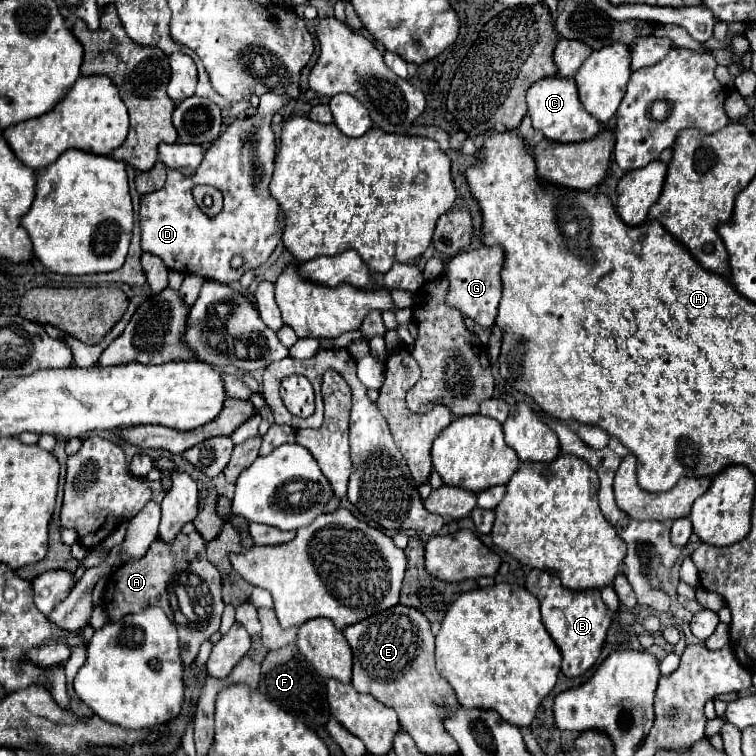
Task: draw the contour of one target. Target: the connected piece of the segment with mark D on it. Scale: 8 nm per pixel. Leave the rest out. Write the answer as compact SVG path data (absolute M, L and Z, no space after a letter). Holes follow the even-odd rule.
M277 93L261 95L261 105L259 105L257 115L233 121L227 127L227 131L221 133L221 137L217 137L217 141L213 141L211 147L205 151L205 157L193 177L185 177L179 171L169 169L163 189L141 197L139 217L141 217L141 249L143 251L149 251L161 257L169 269L189 273L189 275L207 275L207 279L213 279L219 283L239 281L247 269L257 269L261 263L267 261L267 257L271 255L271 251L277 247L281 239L281 225L277 223L277 219L281 219L281 213L283 213L279 203L269 193L269 181L273 175L273 161L275 161L275 151L277 151L275 135L271 133L271 117L289 101L291 97L277 95ZM199 183L217 187L223 193L223 211L213 219L203 215L203 211L197 207L191 195L191 187ZM235 255L241 255L245 259L243 267L239 269L231 267L231 259Z

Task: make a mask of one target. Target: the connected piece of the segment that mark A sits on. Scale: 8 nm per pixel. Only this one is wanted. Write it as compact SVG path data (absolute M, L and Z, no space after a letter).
M193 531L189 535L177 535L171 543L157 537L141 559L129 559L119 569L115 569L107 583L105 605L111 621L119 621L123 615L139 613L145 605L159 605L171 621L175 621L175 611L171 609L171 591L177 595L179 611L187 617L187 623L179 623L179 649L185 667L193 663L199 653L199 645L219 631L223 597L221 597L221 577L217 569L209 563L205 555L203 537Z

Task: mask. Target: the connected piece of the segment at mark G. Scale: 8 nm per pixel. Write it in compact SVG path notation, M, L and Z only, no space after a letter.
M479 247L471 251L461 251L445 261L445 277L449 279L449 291L445 295L445 303L451 309L461 311L471 317L481 327L491 327L497 317L497 307L501 299L501 277L499 271L503 267L501 247Z

